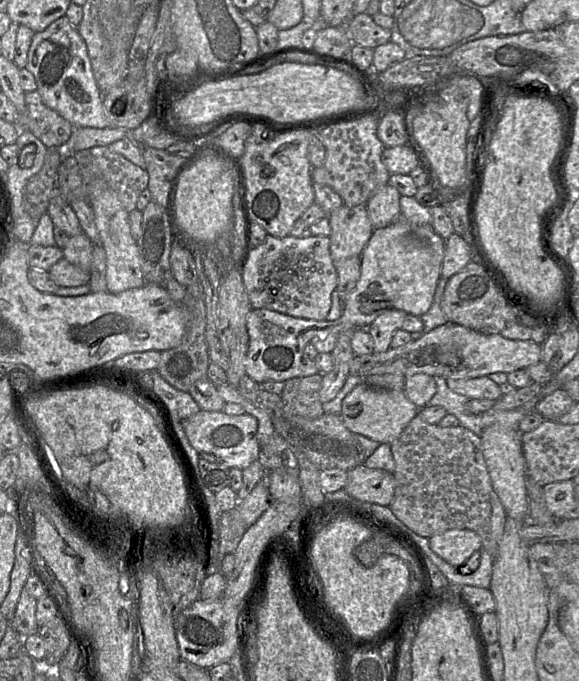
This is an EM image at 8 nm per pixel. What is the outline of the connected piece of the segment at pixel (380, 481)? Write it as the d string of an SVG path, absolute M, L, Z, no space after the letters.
M364 464L348 471L344 490L352 498L368 503L389 506L394 497L395 477L391 472L372 469Z

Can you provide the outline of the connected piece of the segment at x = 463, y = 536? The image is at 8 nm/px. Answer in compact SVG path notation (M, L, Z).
M450 529L429 538L431 549L450 565L459 568L471 555L482 549L481 537L470 529Z

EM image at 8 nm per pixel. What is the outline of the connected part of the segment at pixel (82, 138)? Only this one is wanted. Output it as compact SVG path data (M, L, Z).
M73 127L71 136L66 143L62 144L57 148L59 153L62 155L62 160L65 156L74 155L77 151L98 147L98 146L108 146L109 144L129 136L129 131L125 129L119 129L115 127L108 127L104 129L98 129L96 127Z

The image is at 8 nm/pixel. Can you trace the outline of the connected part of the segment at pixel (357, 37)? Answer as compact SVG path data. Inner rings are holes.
M366 12L357 14L346 23L352 44L366 48L376 48L391 41L391 30L377 25Z

